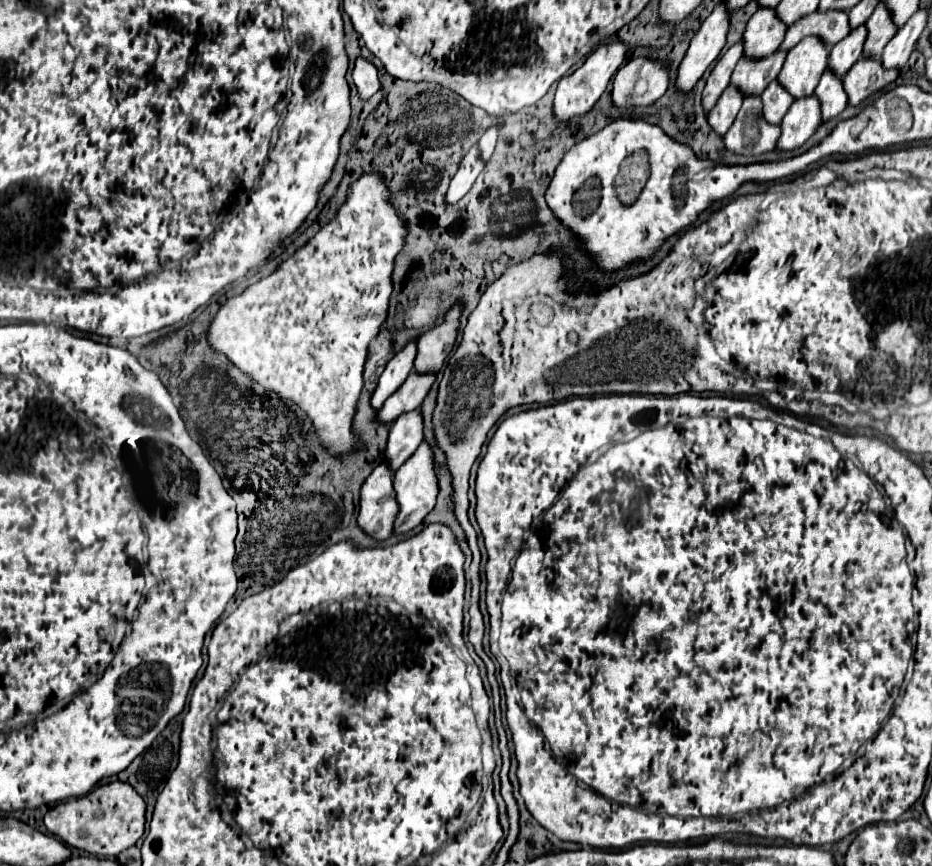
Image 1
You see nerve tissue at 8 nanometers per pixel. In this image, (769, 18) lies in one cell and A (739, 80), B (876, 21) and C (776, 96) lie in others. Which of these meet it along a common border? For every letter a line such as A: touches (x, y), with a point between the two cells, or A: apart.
A: touches (760, 59)
B: apart
C: apart

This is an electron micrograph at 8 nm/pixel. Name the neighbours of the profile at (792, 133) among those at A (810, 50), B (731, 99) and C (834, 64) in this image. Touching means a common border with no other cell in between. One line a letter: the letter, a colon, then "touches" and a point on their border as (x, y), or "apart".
A: touches (804, 97)
B: apart
C: apart

